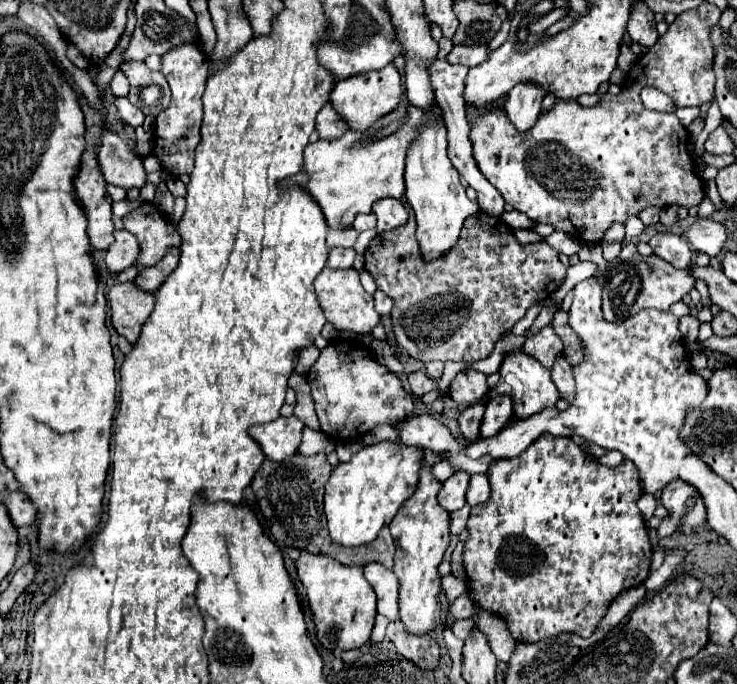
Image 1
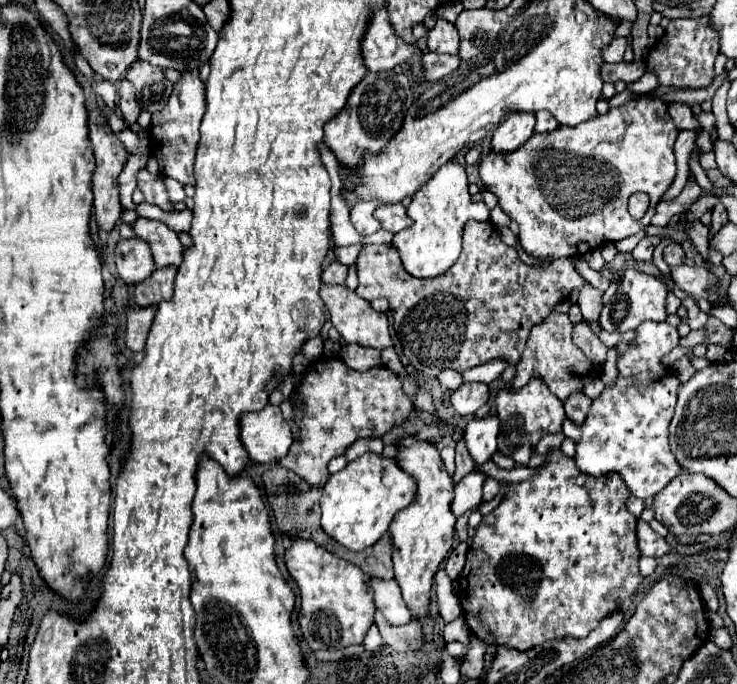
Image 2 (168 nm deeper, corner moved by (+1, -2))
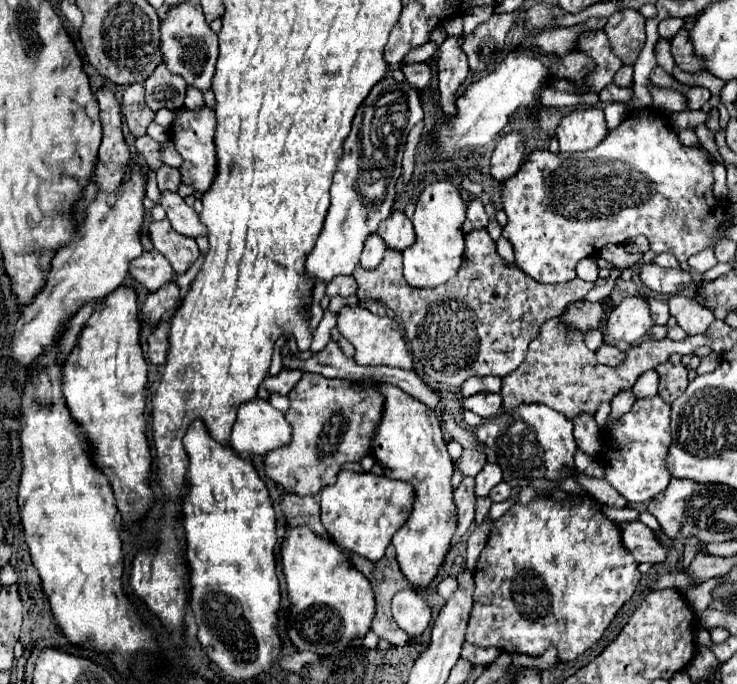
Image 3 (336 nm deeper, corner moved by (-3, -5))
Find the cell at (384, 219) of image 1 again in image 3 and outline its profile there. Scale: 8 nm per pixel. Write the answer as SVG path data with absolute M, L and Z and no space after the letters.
M394 210L392 216L388 216L384 224L380 224L378 234L384 238L388 248L394 248L400 252L414 242L414 226L402 210Z

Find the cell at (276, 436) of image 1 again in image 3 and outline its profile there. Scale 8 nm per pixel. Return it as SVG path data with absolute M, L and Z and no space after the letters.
M256 398L254 402L240 406L230 444L238 454L266 456L268 452L290 444L290 430L292 426L280 410L276 410L268 400Z

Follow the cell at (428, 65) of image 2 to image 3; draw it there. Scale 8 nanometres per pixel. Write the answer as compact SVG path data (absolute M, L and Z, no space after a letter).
M426 62L408 64L408 66L402 68L402 72L404 72L406 80L408 80L412 86L416 86L416 88L426 88L428 82L432 80L432 68L430 68L430 64L426 64Z

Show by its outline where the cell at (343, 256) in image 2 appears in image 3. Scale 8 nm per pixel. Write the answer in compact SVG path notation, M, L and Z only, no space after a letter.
M382 78L360 104L352 120L350 136L342 146L342 156L330 188L332 204L322 234L306 260L306 270L316 276L316 280L328 284L338 274L352 274L360 264L364 240L376 232L378 224L392 212L392 202L396 198L394 186L402 172L402 150L408 132L422 118L424 110L418 90L396 84L392 78Z

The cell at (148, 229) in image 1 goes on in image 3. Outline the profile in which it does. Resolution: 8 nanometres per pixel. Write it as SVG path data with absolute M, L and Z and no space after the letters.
M166 218L160 222L152 222L148 228L148 236L154 248L170 260L176 274L184 274L200 254L194 238L178 234Z

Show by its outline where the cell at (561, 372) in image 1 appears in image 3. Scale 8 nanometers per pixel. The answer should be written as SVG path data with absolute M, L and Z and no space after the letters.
M580 414L572 422L574 422L574 438L576 438L578 448L590 456L596 456L602 442L600 442L600 432L598 432L600 428L598 428L594 416Z

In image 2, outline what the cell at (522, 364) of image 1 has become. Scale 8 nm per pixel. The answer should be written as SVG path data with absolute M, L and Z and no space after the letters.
M530 381L524 389L516 393L512 393L512 389L500 391L494 397L494 413L500 419L498 451L514 459L516 465L528 465L538 441L548 433L560 433L562 421L566 419L562 401L554 397L542 381Z

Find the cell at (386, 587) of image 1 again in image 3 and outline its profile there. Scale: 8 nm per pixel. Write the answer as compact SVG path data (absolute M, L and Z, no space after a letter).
M400 590L392 598L392 614L396 624L412 638L420 636L430 624L430 608L414 590Z

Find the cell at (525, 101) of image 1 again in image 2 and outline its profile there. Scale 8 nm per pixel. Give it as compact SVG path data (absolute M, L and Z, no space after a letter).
M508 113L506 121L500 123L498 129L492 135L492 149L494 149L494 153L512 153L512 151L516 151L520 145L524 145L532 137L534 123L536 123L534 113Z

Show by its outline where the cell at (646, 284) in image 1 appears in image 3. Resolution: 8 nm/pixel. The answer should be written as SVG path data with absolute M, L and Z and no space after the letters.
M626 296L612 310L608 318L608 338L604 342L612 344L614 340L638 342L650 328L654 320L650 316L650 304L646 296Z

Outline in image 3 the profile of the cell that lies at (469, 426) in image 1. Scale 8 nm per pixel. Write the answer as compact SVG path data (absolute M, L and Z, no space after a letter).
M466 476L460 486L454 492L454 502L458 506L458 530L452 538L452 544L456 544L470 528L470 524L474 522L474 478Z

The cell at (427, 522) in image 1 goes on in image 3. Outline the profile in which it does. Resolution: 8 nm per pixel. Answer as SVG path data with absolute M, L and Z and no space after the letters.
M382 384L384 392L384 416L372 442L372 454L382 464L384 476L410 482L416 488L414 510L404 526L394 534L392 544L396 548L396 560L414 588L426 588L438 574L448 554L452 536L456 532L456 504L454 488L450 484L454 462L446 450L446 440L432 408L402 392L396 386Z

